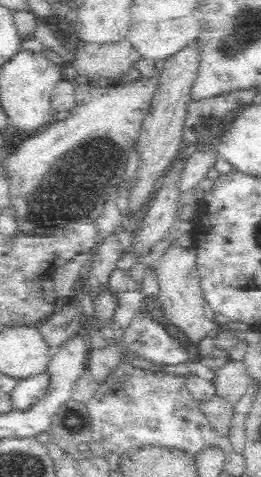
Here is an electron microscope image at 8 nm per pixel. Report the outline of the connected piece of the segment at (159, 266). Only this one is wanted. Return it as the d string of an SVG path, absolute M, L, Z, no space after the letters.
M171 241L164 254L155 262L159 281L159 299L162 302L162 317L168 317L188 337L191 343L198 343L206 337L208 331L221 331L223 328L215 321L204 316L205 298L201 286L201 277L197 268L197 251L193 247L180 246Z

